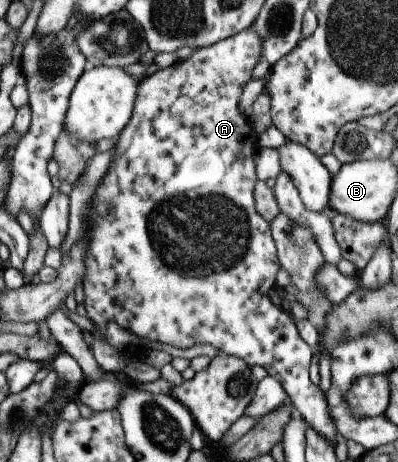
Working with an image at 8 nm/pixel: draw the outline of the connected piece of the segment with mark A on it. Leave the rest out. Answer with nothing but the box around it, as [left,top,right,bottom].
[82,26,336,446]

